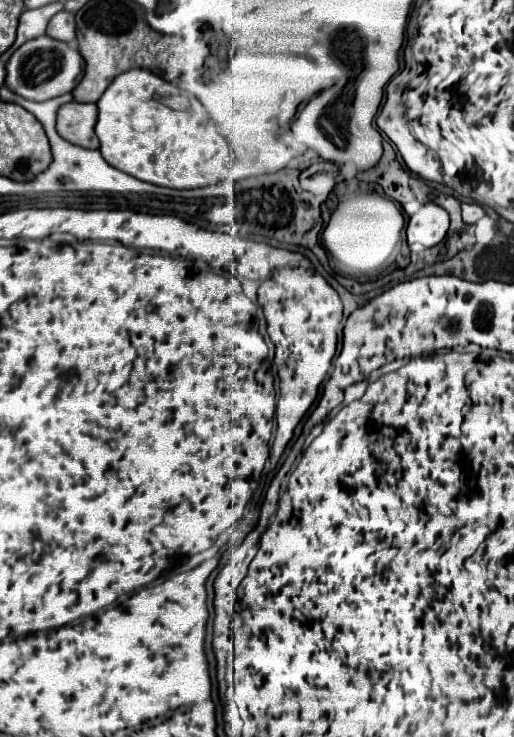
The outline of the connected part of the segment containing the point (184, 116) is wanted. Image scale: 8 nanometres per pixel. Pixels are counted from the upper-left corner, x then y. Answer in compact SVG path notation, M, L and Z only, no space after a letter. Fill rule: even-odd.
M144 69L120 73L96 103L102 157L112 167L160 187L198 189L220 183L230 157L226 139L198 99L192 99L188 109L176 111L158 101L164 95L182 95L182 91Z

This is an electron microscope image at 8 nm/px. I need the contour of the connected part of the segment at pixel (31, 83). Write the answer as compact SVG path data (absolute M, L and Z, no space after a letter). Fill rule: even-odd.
M42 35L32 41L26 41L20 49L14 51L6 65L6 87L30 101L48 101L64 93L70 93L78 85L82 69L84 59L80 57L80 51L76 47Z

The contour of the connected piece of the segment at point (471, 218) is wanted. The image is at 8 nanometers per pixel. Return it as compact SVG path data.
M462 203L462 219L468 223L468 225L472 225L472 223L476 223L478 219L482 219L486 213L484 213L484 209L478 205L478 203Z

